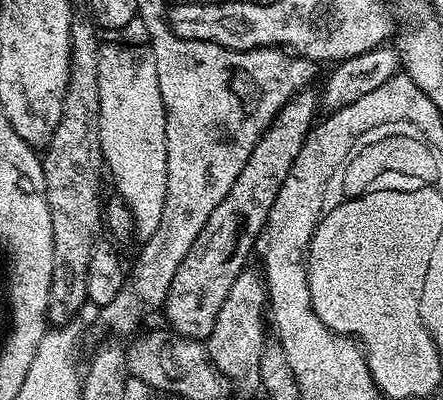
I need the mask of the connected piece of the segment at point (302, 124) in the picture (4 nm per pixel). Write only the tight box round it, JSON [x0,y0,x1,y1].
[162,89,318,341]

